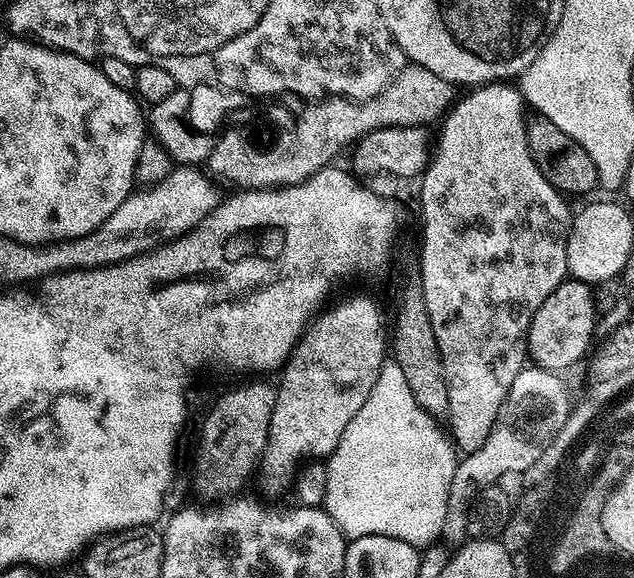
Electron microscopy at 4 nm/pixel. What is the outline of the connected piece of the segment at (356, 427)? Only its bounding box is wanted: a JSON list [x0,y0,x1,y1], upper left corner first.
[324,359,460,547]

